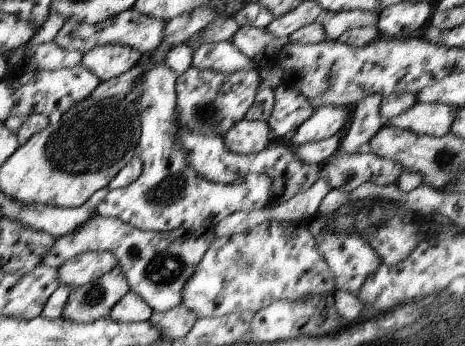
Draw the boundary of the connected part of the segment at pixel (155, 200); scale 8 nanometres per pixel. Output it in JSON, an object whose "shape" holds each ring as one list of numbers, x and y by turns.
{"shape":[[150,52,141,53,140,71,142,77,134,86,142,87,142,91,134,97,133,107,140,117,139,147,142,169,130,185,122,189,108,190,104,201,98,203,94,210,102,217,120,219,139,230,169,232,184,228,185,232,203,232,227,215,237,211,248,213,264,208,271,202,272,181,262,174,246,174,236,181,227,184,214,183,198,177,188,161,184,159,182,147,176,143,175,118,175,79,173,71,165,63,152,65,148,57]]}

